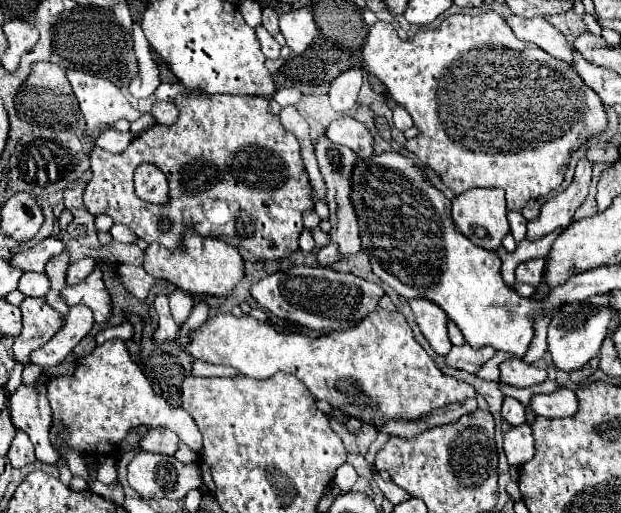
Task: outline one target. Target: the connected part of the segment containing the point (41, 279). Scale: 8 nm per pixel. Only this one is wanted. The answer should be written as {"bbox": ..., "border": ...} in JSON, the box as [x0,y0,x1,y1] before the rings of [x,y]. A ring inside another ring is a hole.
{"bbox":[18,273,50,297],"border":[[[24,273],[18,283],[18,291],[26,297],[44,297],[50,289],[48,277],[44,273]]]}

